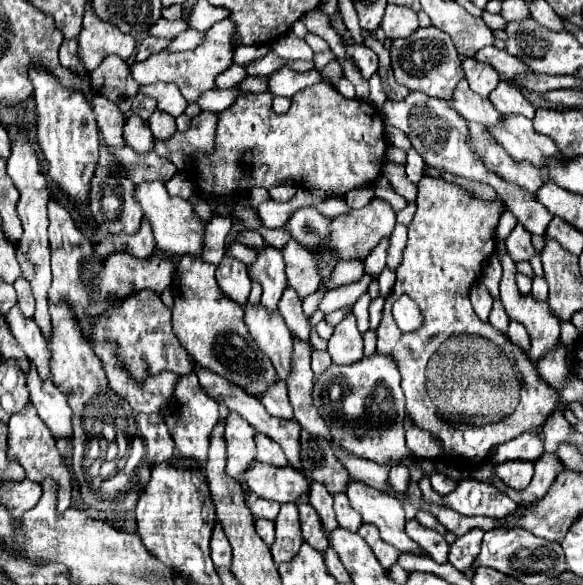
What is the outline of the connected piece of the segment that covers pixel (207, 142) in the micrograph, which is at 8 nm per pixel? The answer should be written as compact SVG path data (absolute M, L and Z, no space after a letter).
M201 111L193 117L193 123L187 131L176 131L165 141L155 140L154 152L162 158L169 158L174 151L182 151L185 155L193 155L197 151L207 153L215 137L215 113Z

